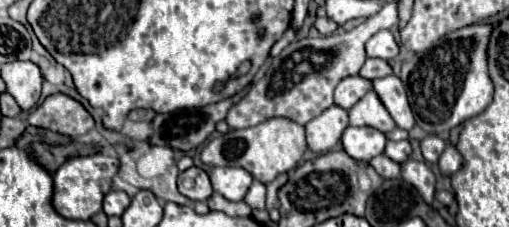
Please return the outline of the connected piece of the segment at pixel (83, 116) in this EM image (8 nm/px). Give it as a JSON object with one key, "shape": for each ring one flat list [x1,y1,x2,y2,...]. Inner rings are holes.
{"shape":[[64,93,46,97,46,101,28,115,28,121,34,127,44,127,70,137,80,137,94,127,94,119,82,103]]}

